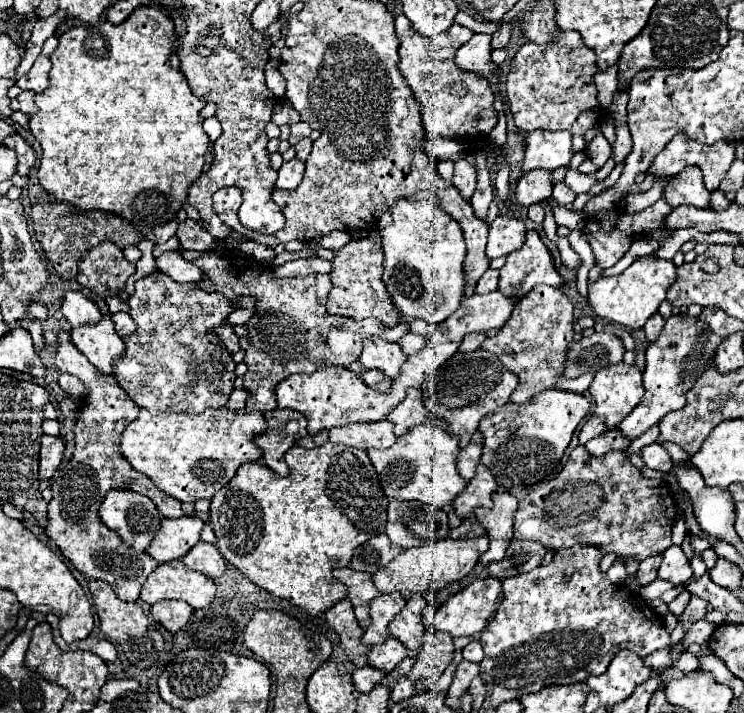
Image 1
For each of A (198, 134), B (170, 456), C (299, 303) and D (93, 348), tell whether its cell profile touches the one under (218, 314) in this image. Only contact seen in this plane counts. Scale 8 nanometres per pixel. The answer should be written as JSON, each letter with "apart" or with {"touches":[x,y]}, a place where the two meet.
{"A":"apart","B":{"touches":[181,411]},"C":{"touches":[213,291]},"D":{"touches":[120,356]}}

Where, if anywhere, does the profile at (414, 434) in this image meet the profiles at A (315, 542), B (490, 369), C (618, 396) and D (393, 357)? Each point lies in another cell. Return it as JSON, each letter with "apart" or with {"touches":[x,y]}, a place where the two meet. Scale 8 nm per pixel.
{"A":{"touches":[378,475]},"B":{"touches":[455,436]},"C":"apart","D":"apart"}

